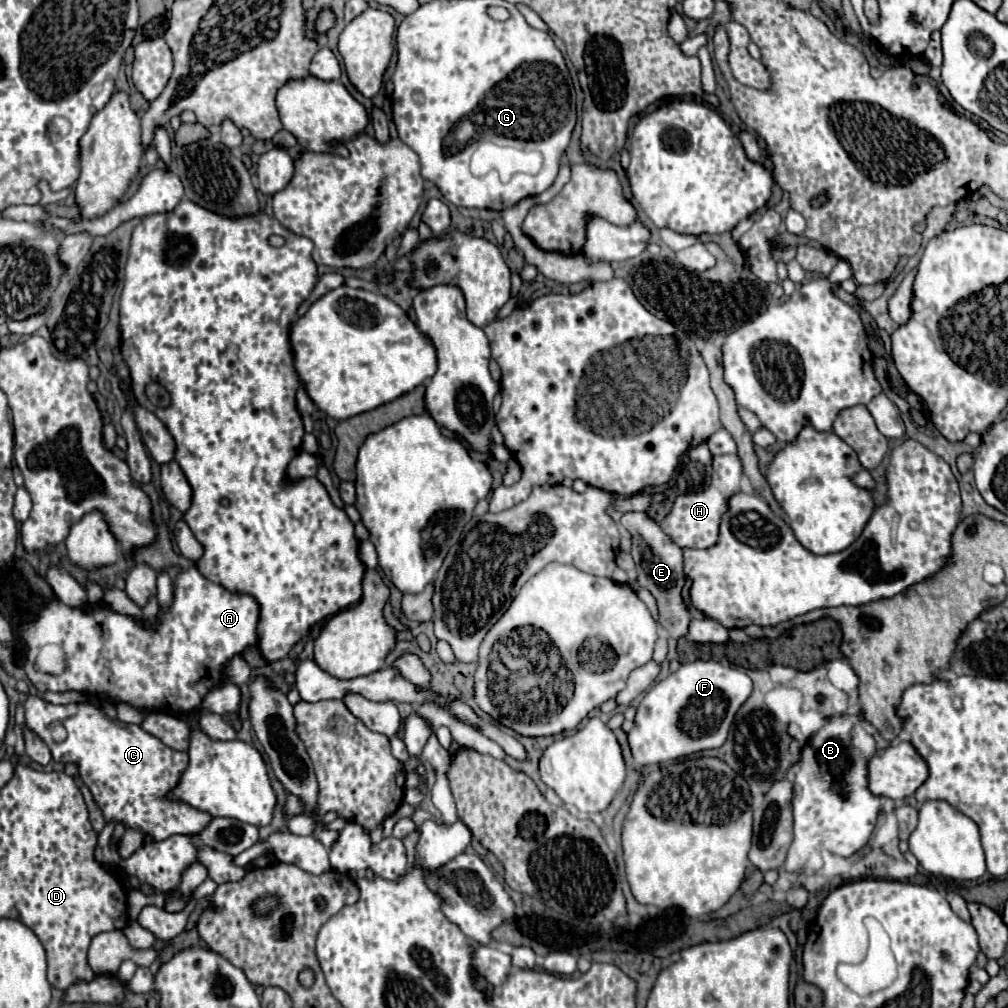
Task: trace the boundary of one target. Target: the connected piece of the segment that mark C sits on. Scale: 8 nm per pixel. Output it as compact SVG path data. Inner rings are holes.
M30 695L24 701L24 711L26 729L32 729L48 745L52 759L78 765L78 775L90 789L106 823L124 823L126 829L138 829L152 841L164 841L172 835L202 833L212 821L210 813L168 797L188 767L188 753L170 749L140 725L108 719L92 703L52 705ZM54 725L66 727L66 741L52 741Z

